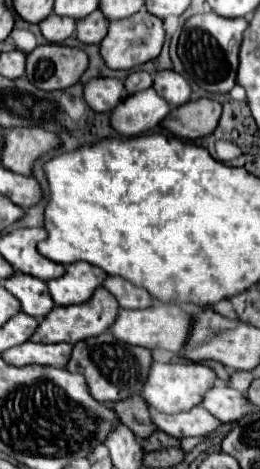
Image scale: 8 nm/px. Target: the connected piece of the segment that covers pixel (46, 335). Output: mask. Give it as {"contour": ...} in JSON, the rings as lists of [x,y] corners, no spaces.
{"contour":[[[98,286],[98,290],[94,290],[92,298],[88,302],[82,304],[72,304],[72,306],[54,306],[50,314],[46,314],[40,324],[38,330],[30,336],[32,342],[42,342],[42,344],[58,344],[58,342],[68,342],[68,344],[76,344],[78,340],[86,340],[90,336],[98,336],[104,330],[108,330],[110,322],[114,322],[116,314],[118,314],[118,302],[116,298],[102,286]]]}

